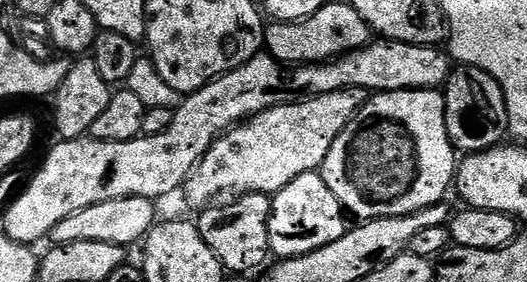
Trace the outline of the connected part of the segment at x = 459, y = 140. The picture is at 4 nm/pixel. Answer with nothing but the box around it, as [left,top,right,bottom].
[443,65,509,154]

